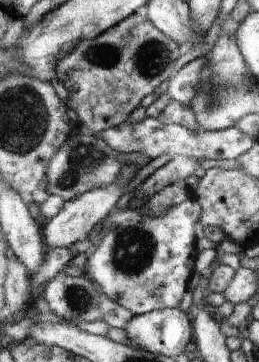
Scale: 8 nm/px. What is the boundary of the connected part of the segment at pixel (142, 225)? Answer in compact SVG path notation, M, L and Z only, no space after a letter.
M191 194L184 202L180 202L176 206L170 206L164 213L153 213L152 211L141 213L136 212L136 210L127 209L122 211L119 207L114 208L100 222L103 232L99 244L102 243L103 235L112 232L112 236L118 236L120 241L119 252L108 254L104 246L97 245L93 247L88 252L86 275L99 287L102 294L108 296L110 300L120 304L126 310L130 310L133 316L164 308L177 308L188 290L190 280L193 280L196 276L194 267L200 246L195 241L194 225L200 219L200 214L200 204Z

